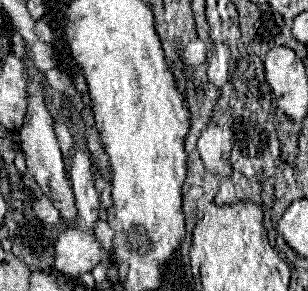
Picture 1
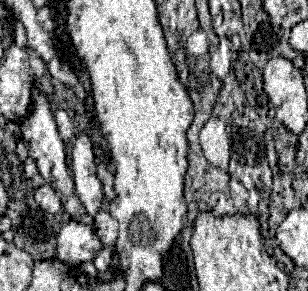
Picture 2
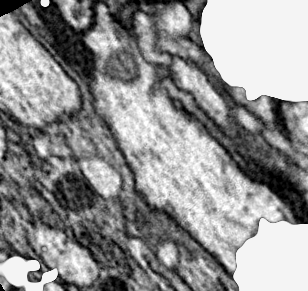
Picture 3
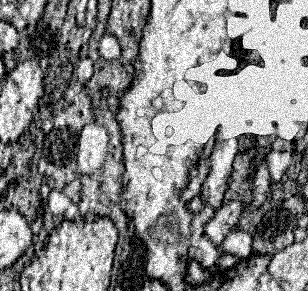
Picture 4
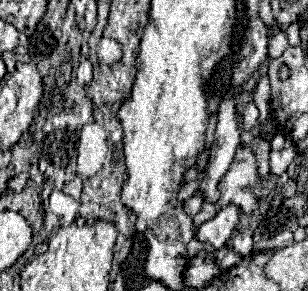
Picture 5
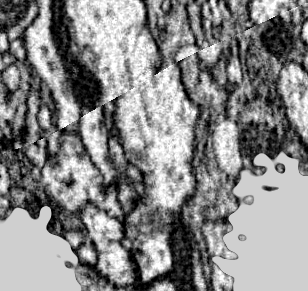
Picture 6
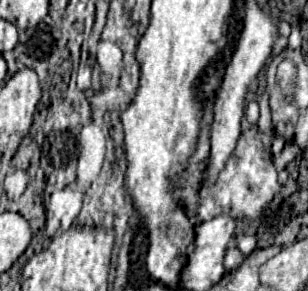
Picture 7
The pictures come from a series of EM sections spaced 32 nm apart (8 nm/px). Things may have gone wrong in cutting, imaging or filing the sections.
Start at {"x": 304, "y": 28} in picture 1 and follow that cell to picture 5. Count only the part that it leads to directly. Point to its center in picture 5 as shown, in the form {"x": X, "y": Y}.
{"x": 2, "y": 37}

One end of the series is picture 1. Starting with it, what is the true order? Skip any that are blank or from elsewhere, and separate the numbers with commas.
1, 2, 3, 4, 5, 6, 7

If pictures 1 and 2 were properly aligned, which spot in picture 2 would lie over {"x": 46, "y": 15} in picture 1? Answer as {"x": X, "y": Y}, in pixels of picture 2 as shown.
{"x": 48, "y": 6}

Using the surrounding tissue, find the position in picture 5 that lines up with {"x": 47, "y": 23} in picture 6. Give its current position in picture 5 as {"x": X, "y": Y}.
{"x": 249, "y": 18}

